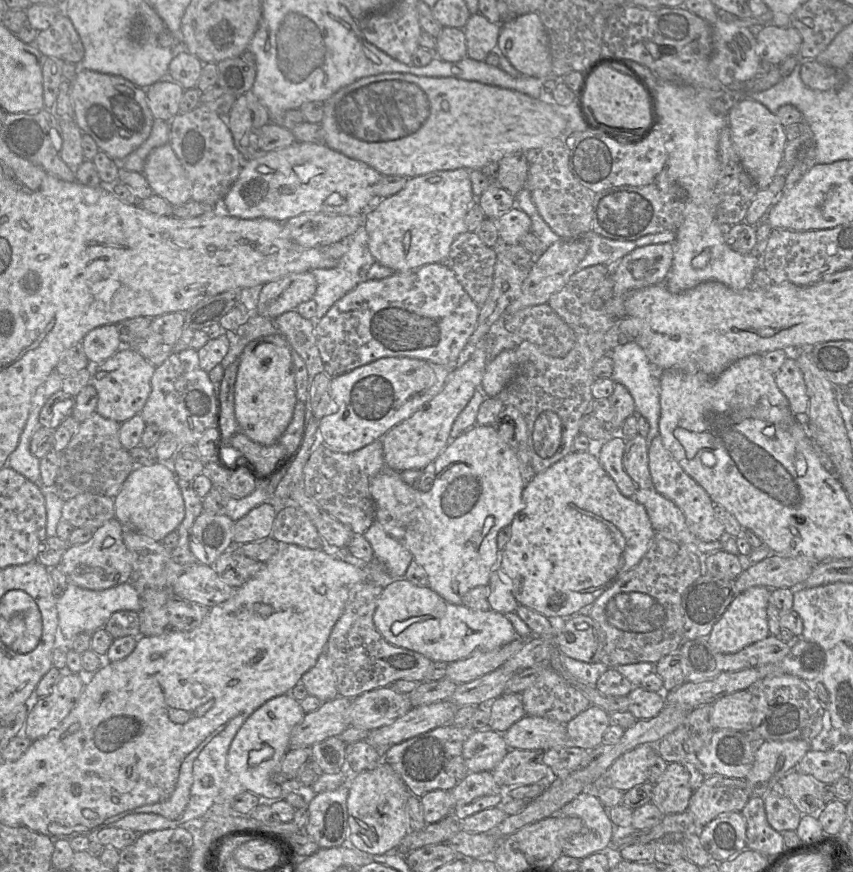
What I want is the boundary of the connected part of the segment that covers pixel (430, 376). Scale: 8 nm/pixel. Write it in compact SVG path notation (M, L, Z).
M384 357L335 376L330 392L338 410L319 420L320 442L339 453L353 453L409 418L444 387L454 367L407 357Z

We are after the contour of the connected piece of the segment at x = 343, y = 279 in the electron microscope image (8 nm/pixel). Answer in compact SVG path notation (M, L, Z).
M363 227L347 237L347 251L333 268L312 271L317 289L312 299L317 304L315 320L323 318L329 309L363 280L376 260L368 248L368 235Z

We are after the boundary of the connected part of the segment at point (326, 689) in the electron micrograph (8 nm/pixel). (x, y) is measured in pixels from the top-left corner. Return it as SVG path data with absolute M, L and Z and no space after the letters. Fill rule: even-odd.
M322 652L315 665L300 678L308 695L317 697L322 703L338 696L336 676L332 661L326 652Z

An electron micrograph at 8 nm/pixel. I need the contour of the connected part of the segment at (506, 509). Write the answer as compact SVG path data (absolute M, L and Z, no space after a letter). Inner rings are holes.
M505 422L497 427L474 425L451 440L434 460L434 465L435 479L427 492L406 484L400 472L388 468L371 478L370 493L375 503L375 521L410 551L414 561L424 568L429 588L448 603L461 605L463 596L470 589L489 584L501 553L497 547L498 532L509 526L524 507L522 492L526 483L520 472L514 424Z

